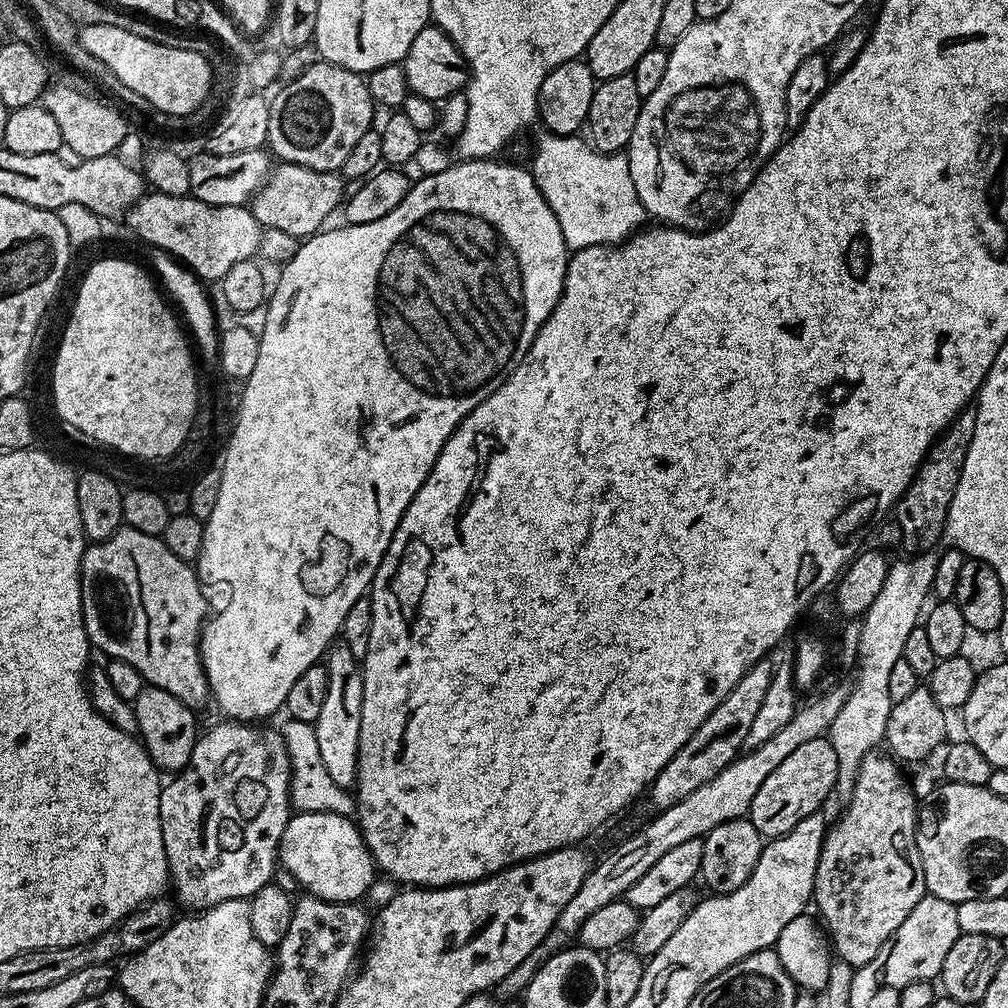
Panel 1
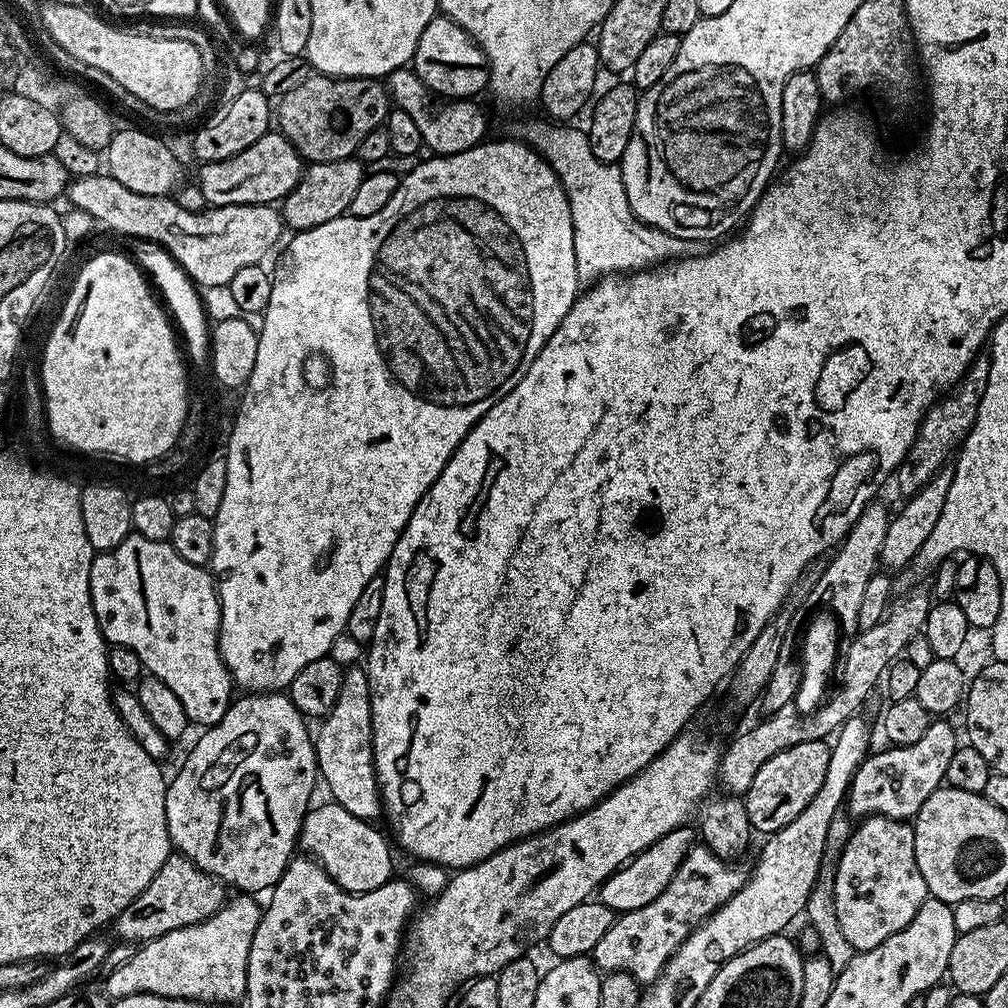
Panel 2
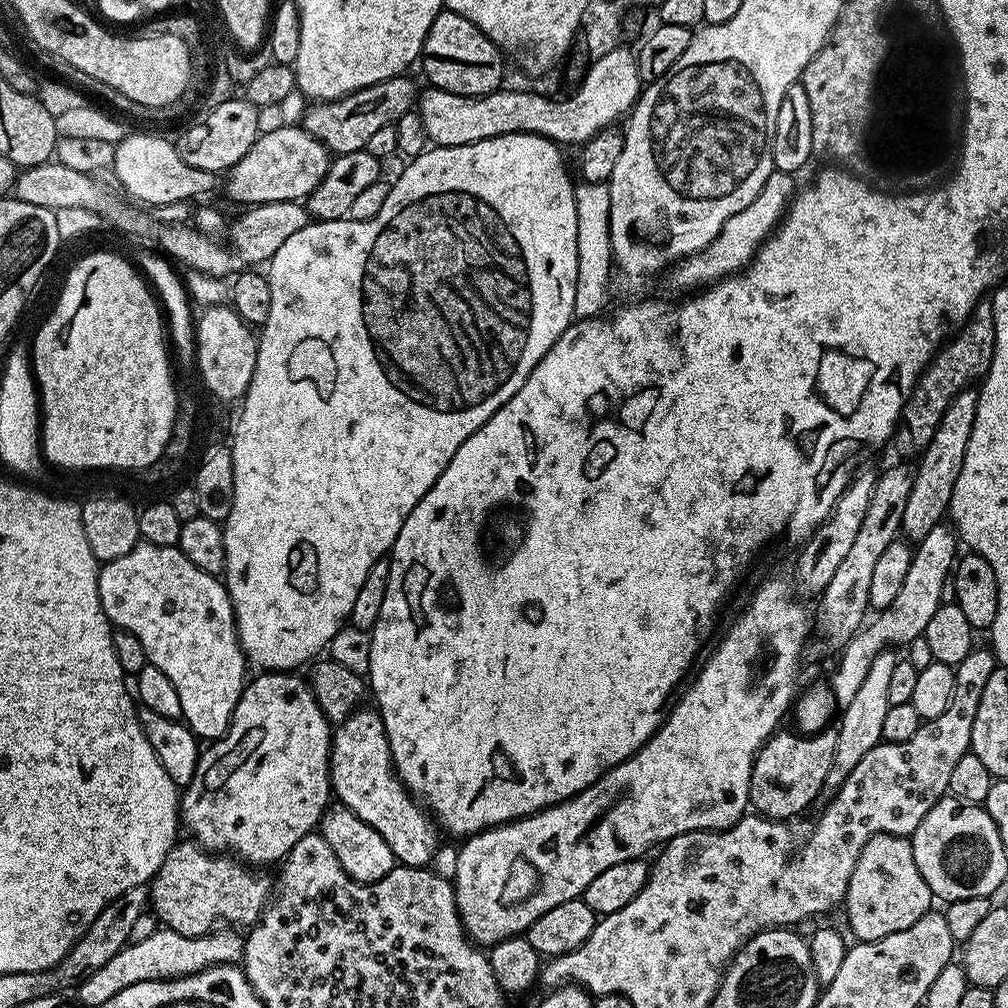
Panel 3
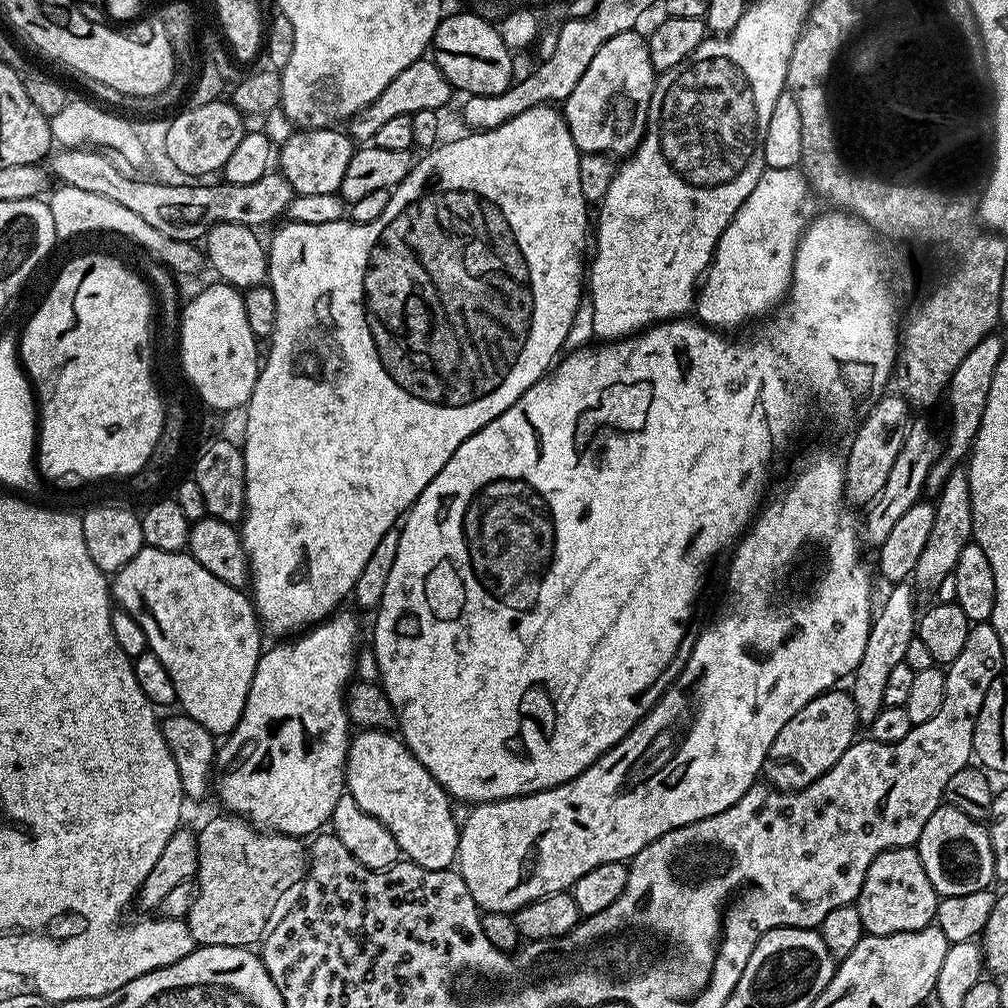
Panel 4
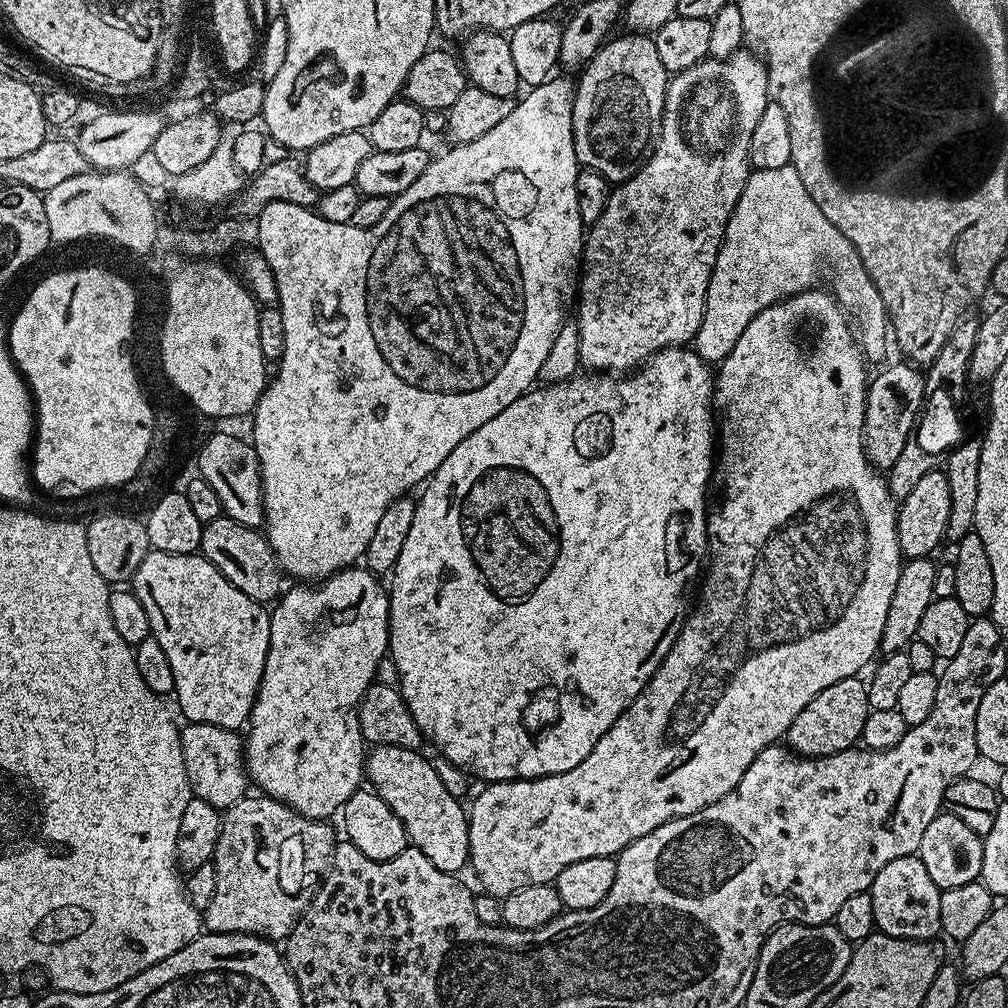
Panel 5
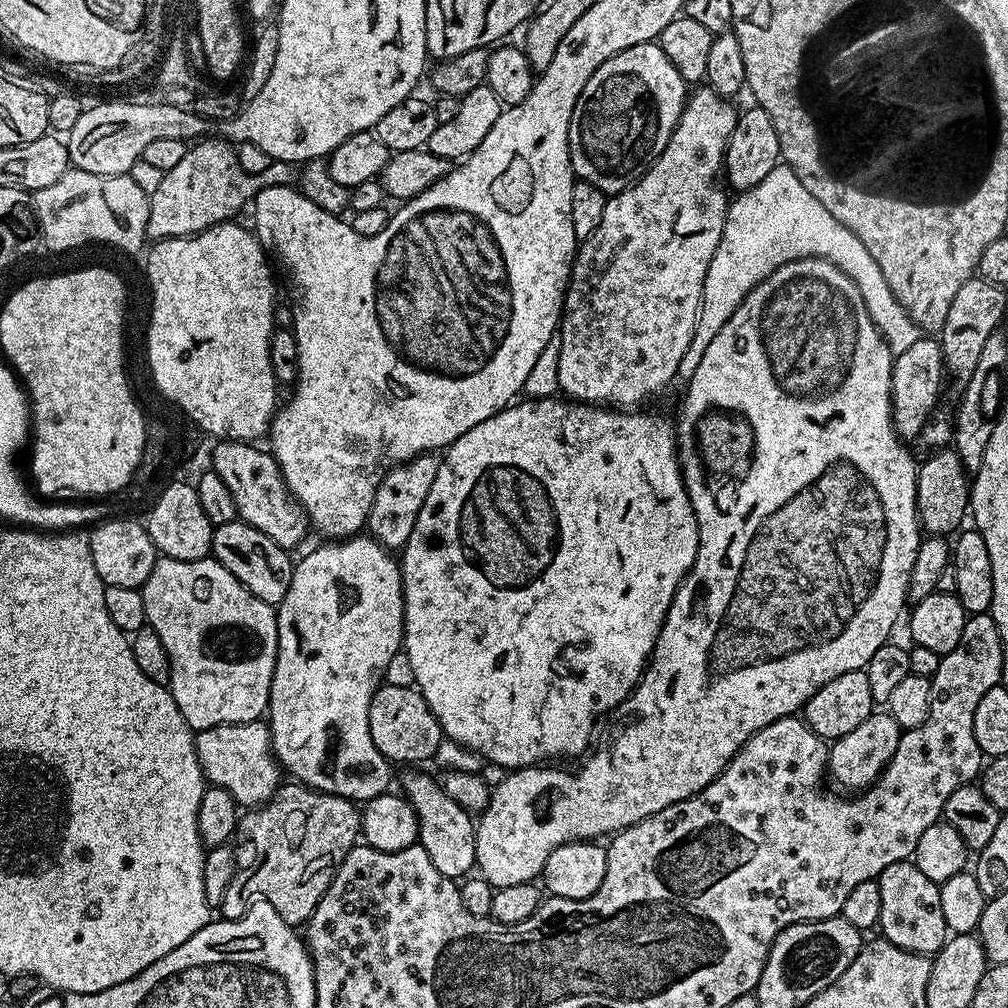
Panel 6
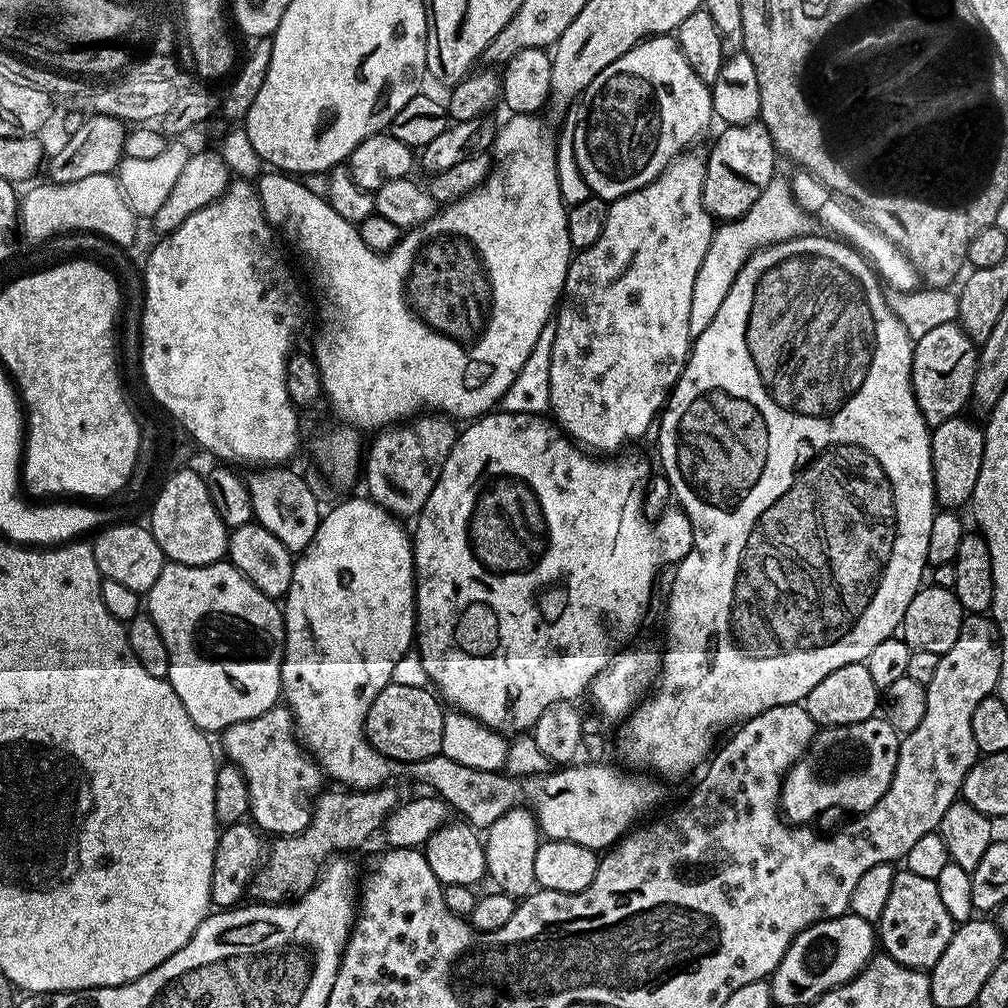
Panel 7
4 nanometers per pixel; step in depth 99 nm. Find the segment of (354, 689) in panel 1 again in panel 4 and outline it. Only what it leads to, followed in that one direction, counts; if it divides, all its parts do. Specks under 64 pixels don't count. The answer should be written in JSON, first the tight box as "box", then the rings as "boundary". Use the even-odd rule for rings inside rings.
{"box":[344,728,460,870],"boundary":[[[365,728],[349,739],[344,771],[347,795],[352,796],[354,802],[358,802],[362,810],[366,810],[366,814],[378,818],[378,822],[382,822],[382,826],[386,826],[390,834],[394,834],[394,842],[398,842],[400,855],[405,861],[422,866],[426,870],[451,869],[457,863],[456,851],[460,841],[458,816],[456,820],[455,814],[452,813],[453,801],[432,777],[430,770],[426,770],[426,766],[422,766],[422,762],[414,758],[412,751],[404,745],[403,739],[396,734],[391,736],[392,734],[383,728]]]}

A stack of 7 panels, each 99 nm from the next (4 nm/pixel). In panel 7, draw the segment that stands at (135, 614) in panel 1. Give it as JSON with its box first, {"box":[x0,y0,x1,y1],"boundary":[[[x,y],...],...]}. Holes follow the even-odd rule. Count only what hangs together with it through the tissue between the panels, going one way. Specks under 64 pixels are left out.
{"box":[146,562,284,734],"boundary":[[[231,562],[207,564],[206,566],[186,566],[185,564],[165,563],[162,574],[158,574],[158,582],[146,594],[146,612],[151,616],[154,626],[158,626],[158,634],[162,634],[162,642],[166,642],[166,650],[170,654],[170,670],[166,677],[174,686],[174,694],[182,698],[182,706],[186,706],[186,714],[206,734],[223,733],[225,728],[238,722],[246,722],[250,718],[258,718],[266,714],[266,710],[277,707],[282,696],[280,675],[284,661],[284,613],[281,605],[273,597],[262,594],[254,582],[250,582],[235,568]]]}

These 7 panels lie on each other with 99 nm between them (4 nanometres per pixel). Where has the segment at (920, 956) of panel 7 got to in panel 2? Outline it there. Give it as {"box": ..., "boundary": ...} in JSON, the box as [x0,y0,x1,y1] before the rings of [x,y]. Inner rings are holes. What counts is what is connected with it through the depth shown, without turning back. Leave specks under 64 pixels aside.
{"box":[834,816,929,953],"boundary":[[[865,816],[857,824],[860,825],[853,830],[844,849],[838,852],[839,860],[834,878],[834,906],[837,908],[839,929],[855,953],[874,950],[874,946],[882,946],[886,938],[910,926],[922,902],[929,899],[926,878],[922,878],[922,870],[918,870],[918,862],[914,858],[913,825],[885,816]]]}

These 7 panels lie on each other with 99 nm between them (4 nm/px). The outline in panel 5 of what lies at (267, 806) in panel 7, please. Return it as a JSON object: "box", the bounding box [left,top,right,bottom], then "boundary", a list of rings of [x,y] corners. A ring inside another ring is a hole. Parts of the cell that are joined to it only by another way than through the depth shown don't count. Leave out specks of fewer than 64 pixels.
{"box":[180,722,250,810],"boundary":[[[188,722],[180,728],[180,745],[193,796],[221,810],[227,810],[244,799],[250,788],[250,777],[244,766],[245,741],[239,731],[213,724]]]}

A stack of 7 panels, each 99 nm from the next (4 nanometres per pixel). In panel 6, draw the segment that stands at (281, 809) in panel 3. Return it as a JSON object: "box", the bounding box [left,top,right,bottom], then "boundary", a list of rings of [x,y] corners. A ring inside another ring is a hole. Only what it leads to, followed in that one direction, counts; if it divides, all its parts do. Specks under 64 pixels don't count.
{"box":[266,534,404,802],"boundary":[[[353,534],[347,538],[337,539],[335,542],[324,542],[321,548],[316,548],[313,552],[308,552],[305,554],[301,560],[297,559],[295,561],[294,567],[292,569],[292,577],[290,578],[290,586],[286,590],[286,598],[282,598],[282,602],[276,608],[276,621],[278,622],[278,650],[276,651],[276,665],[274,666],[274,674],[272,675],[272,681],[270,682],[270,694],[268,695],[268,711],[266,713],[266,723],[268,725],[268,732],[272,735],[272,753],[276,755],[276,763],[280,765],[281,769],[285,773],[288,772],[296,780],[301,780],[301,785],[307,786],[313,792],[325,792],[331,796],[341,796],[347,800],[353,802],[367,802],[375,798],[375,796],[381,796],[383,792],[389,791],[390,785],[388,784],[392,780],[393,769],[390,767],[389,761],[385,760],[381,752],[376,750],[374,746],[374,738],[370,738],[370,698],[374,698],[377,688],[380,687],[382,681],[384,680],[384,675],[386,674],[386,668],[390,663],[390,658],[394,657],[396,652],[401,651],[402,645],[404,643],[404,579],[400,576],[400,566],[395,556],[389,549],[380,545],[376,540],[368,534]]]}

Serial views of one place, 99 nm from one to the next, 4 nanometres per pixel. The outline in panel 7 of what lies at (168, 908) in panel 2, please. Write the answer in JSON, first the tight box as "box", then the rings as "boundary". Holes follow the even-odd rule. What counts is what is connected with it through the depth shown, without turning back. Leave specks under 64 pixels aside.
{"box":[250,786,402,902],"boundary":[[[385,786],[382,788],[371,788],[369,792],[357,792],[355,790],[336,790],[340,792],[327,792],[327,790],[321,791],[319,795],[317,795],[313,805],[312,805],[312,821],[308,823],[308,828],[305,830],[305,832],[299,832],[296,836],[286,836],[280,839],[277,839],[275,841],[276,845],[271,845],[270,848],[270,855],[267,857],[266,863],[261,867],[260,871],[256,873],[255,880],[252,881],[250,885],[250,892],[257,901],[260,902],[291,902],[299,897],[304,896],[313,888],[313,886],[316,885],[316,879],[321,874],[321,871],[325,864],[328,863],[329,860],[333,859],[337,854],[348,854],[348,851],[351,850],[351,848],[360,848],[363,846],[364,843],[367,842],[368,839],[371,838],[372,835],[379,833],[381,831],[384,819],[386,819],[389,814],[391,814],[394,809],[396,808],[396,805],[401,803],[402,796],[399,796],[398,793],[395,792],[394,789],[392,789],[392,786]]]}

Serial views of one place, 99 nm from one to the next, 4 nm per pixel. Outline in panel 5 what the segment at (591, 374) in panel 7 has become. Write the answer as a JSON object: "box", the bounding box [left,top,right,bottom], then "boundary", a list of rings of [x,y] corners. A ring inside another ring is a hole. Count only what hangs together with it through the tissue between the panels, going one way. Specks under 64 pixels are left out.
{"box":[574,50,769,374],"boundary":[[[748,50],[735,52],[724,60],[711,58],[703,60],[690,66],[690,70],[682,70],[669,79],[664,109],[658,121],[658,135],[655,137],[654,147],[651,149],[650,155],[629,180],[624,181],[623,184],[615,185],[609,191],[606,210],[602,210],[602,218],[598,218],[598,222],[591,225],[586,232],[582,271],[578,276],[580,297],[576,300],[576,316],[574,316],[574,322],[578,326],[580,362],[585,369],[596,374],[624,374],[629,370],[639,368],[655,352],[660,352],[663,348],[675,348],[695,341],[698,330],[702,326],[704,307],[708,301],[710,274],[714,270],[714,262],[720,249],[720,243],[724,241],[724,228],[728,225],[728,219],[732,217],[734,206],[738,202],[750,175],[748,163],[750,138],[754,134],[754,126],[758,126],[758,118],[762,118],[762,110],[766,110],[769,102],[768,73],[764,61]]]}

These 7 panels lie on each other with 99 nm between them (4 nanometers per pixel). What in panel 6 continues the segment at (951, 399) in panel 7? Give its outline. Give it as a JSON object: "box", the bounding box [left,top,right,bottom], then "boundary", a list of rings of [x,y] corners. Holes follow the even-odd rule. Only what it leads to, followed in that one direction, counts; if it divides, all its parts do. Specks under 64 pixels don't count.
{"box":[892,338,946,442],"boundary":[[[921,338],[895,356],[892,362],[892,423],[896,425],[897,436],[912,442],[921,435],[940,400],[944,380],[946,382],[946,371],[939,339]]]}

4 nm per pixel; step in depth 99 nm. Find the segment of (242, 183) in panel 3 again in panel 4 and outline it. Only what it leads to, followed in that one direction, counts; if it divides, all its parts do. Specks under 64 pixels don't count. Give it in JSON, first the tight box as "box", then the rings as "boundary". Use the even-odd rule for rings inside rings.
{"box":[278,127,354,195],"boundary":[[[335,127],[296,130],[279,145],[278,170],[284,175],[286,182],[290,182],[295,195],[339,193],[342,174],[346,174],[346,166],[350,166],[354,141],[347,131],[336,131],[340,130]]]}

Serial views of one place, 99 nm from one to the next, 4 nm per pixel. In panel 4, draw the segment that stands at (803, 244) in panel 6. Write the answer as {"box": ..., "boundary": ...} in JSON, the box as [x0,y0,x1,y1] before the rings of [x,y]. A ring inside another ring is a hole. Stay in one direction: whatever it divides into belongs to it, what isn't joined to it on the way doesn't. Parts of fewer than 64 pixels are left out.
{"box":[694,167,814,330],"boundary":[[[765,167],[758,178],[758,186],[750,190],[750,198],[742,202],[742,206],[718,238],[716,249],[712,252],[712,263],[708,266],[694,301],[695,319],[717,330],[740,328],[755,316],[767,317],[787,297],[788,287],[792,284],[796,247],[814,215],[812,200],[814,201],[814,196],[809,189],[808,179],[799,167]]]}

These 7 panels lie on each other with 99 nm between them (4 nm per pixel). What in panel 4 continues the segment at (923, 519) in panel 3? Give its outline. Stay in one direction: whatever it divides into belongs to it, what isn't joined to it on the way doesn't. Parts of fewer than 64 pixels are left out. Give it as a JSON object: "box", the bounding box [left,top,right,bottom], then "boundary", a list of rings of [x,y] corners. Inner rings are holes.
{"box":[927,334,1006,490],"boundary":[[[1000,334],[982,338],[962,363],[948,383],[946,404],[948,400],[948,440],[943,445],[940,461],[932,467],[928,475],[927,487],[933,490],[943,488],[946,478],[971,453],[972,444],[976,441],[978,430],[982,426],[982,414],[986,414],[986,398],[990,398],[990,382],[994,382],[994,370],[998,370],[998,362],[1006,351],[1006,344]]]}

